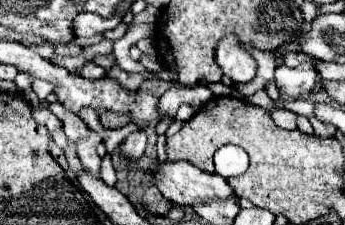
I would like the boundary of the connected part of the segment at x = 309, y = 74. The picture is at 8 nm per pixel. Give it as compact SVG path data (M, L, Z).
M304 61L290 71L282 71L282 65L276 69L276 85L286 99L296 99L312 91L316 79L318 79L318 71L312 61Z

